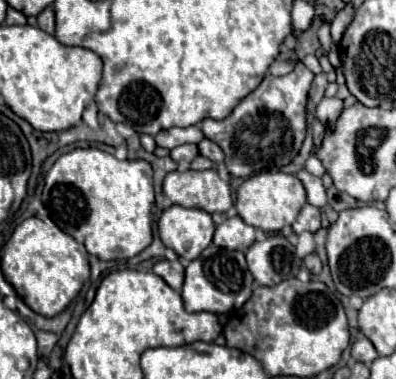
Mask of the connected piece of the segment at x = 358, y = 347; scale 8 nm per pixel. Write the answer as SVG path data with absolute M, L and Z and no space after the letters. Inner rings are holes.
M359 337L353 345L351 345L351 355L355 361L361 361L361 363L371 363L379 357L379 353L375 351L373 343L367 339L367 337Z

